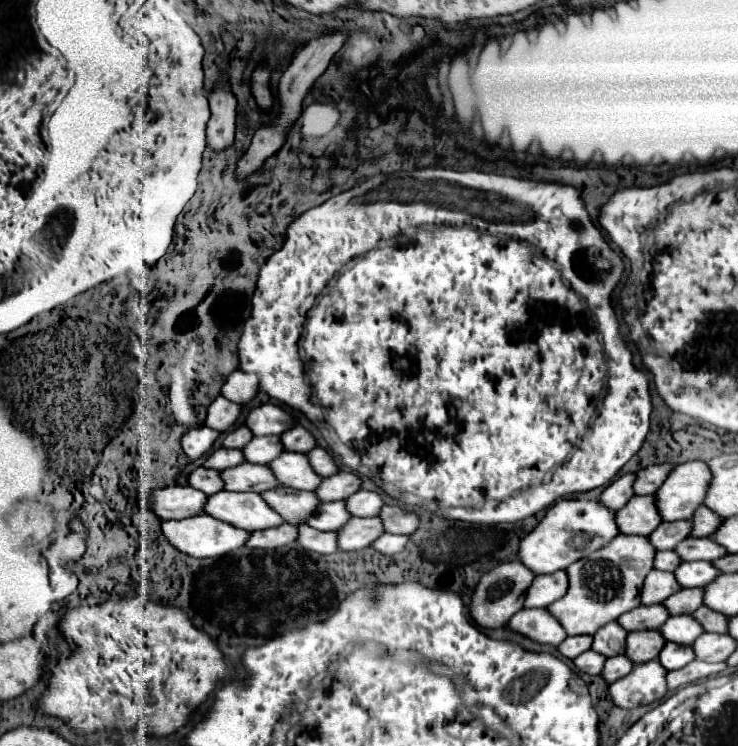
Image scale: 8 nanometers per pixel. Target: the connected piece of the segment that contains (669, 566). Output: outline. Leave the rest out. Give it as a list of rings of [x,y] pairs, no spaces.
[[[665,550],[665,552],[657,552],[655,568],[657,568],[657,570],[669,570],[669,572],[673,572],[673,570],[677,570],[677,566],[679,566],[681,562],[683,562],[683,560],[681,560],[681,556],[679,556],[677,552]]]

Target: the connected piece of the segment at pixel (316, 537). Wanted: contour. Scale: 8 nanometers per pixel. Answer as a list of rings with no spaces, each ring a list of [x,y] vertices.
[[[301,526],[299,528],[299,540],[297,540],[303,548],[319,552],[319,554],[333,554],[339,550],[337,544],[337,532],[321,532],[309,526]]]

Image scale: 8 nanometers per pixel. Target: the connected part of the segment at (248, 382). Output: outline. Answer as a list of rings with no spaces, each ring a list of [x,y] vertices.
[[[235,370],[221,388],[221,394],[237,404],[251,402],[257,396],[257,392],[259,392],[259,378],[255,374],[247,374],[241,370]]]

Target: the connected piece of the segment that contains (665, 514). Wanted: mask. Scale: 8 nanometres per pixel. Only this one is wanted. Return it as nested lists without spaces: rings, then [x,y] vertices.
[[[705,462],[677,464],[657,496],[657,508],[665,522],[689,520],[705,502],[711,484],[711,470]]]

